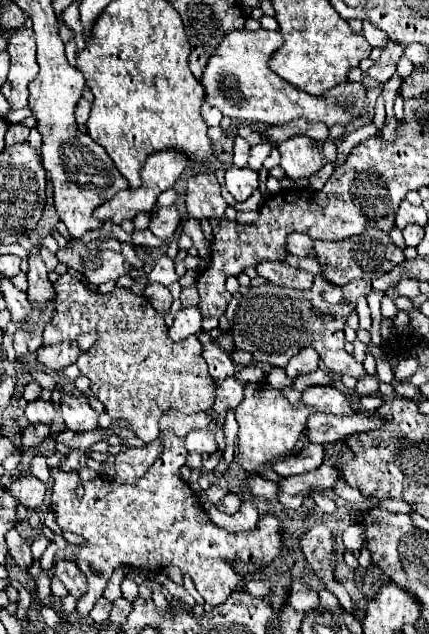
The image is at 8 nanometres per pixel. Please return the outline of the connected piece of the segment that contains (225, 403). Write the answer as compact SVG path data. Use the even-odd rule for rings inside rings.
M236 376L226 378L220 386L218 386L218 400L212 406L212 410L206 410L206 414L216 422L218 416L230 408L236 408L240 404L240 398L244 398L244 390L250 386L252 382L242 384Z

